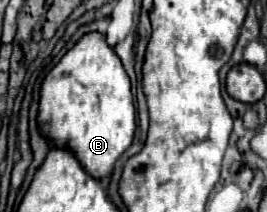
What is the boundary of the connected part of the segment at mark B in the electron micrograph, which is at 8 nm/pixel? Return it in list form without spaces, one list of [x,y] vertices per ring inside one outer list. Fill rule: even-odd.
[[[99,32],[85,34],[45,76],[39,94],[37,126],[51,148],[69,148],[85,164],[89,176],[103,180],[111,174],[117,158],[131,146],[135,134],[135,104],[129,76],[115,50]]]

